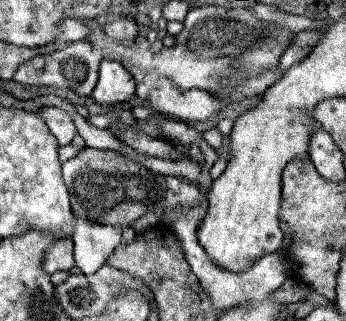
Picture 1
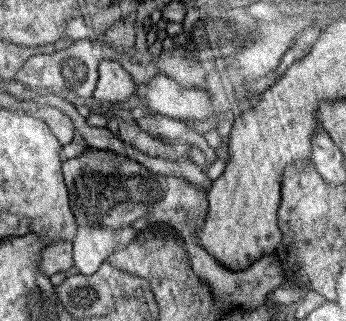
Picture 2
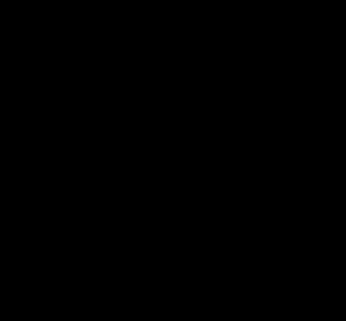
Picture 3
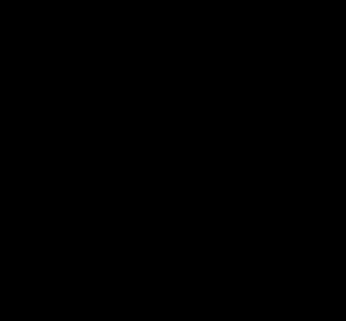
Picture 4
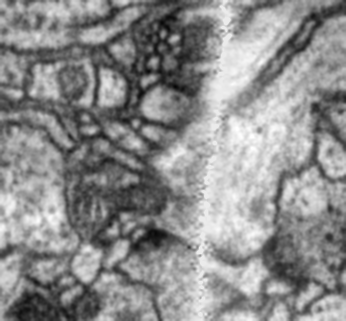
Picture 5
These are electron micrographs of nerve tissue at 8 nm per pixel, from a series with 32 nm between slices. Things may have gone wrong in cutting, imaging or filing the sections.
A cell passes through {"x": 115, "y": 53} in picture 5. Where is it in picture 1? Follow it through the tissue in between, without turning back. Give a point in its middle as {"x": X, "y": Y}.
{"x": 123, "y": 29}

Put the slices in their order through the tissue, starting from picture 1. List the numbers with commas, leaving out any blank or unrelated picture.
1, 2, 5

